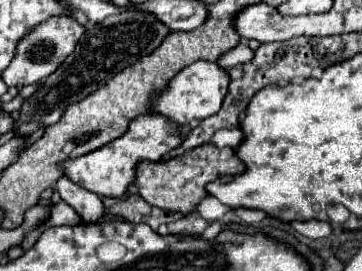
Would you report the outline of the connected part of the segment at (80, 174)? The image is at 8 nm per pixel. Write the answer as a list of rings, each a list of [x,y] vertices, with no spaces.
[[[140,115],[130,121],[126,133],[98,151],[90,151],[86,155],[80,155],[76,159],[64,159],[60,161],[60,167],[64,175],[74,181],[76,185],[100,195],[100,197],[122,197],[128,185],[132,185],[134,171],[138,161],[148,159],[148,161],[158,161],[168,155],[168,151],[176,149],[180,139],[176,139],[176,125],[170,121],[164,121],[160,115]]]

